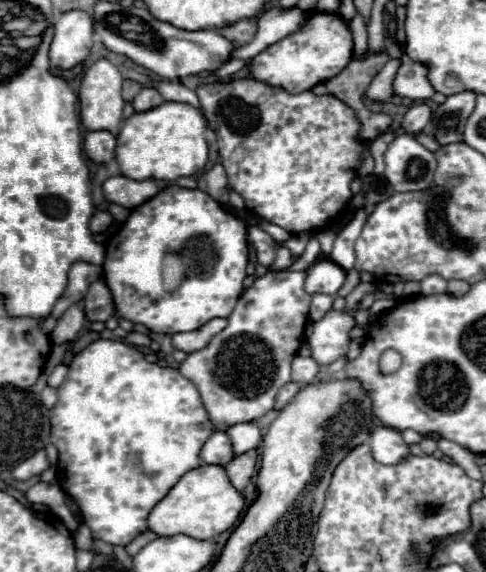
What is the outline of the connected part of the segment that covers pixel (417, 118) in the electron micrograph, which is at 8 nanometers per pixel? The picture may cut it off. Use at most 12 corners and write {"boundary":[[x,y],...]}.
{"boundary":[[414,103],[404,115],[404,131],[420,133],[430,121],[430,107]]}

